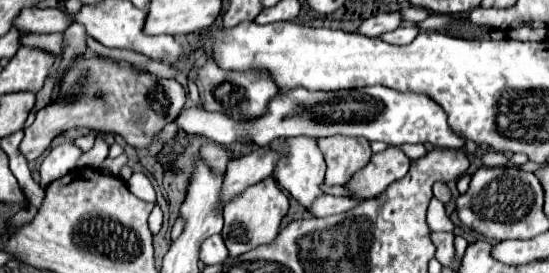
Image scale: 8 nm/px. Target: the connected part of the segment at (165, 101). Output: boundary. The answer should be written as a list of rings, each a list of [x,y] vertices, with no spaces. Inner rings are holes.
[[[97,55],[83,57],[75,63],[65,79],[61,81],[61,93],[55,103],[37,111],[33,125],[25,129],[21,141],[21,153],[27,161],[37,159],[51,141],[71,127],[85,127],[101,133],[117,133],[131,147],[147,149],[155,135],[181,113],[185,105],[185,89],[175,79],[151,79],[149,73],[137,73],[131,67],[121,67],[111,59],[101,59]],[[101,91],[103,97],[95,97]]]

